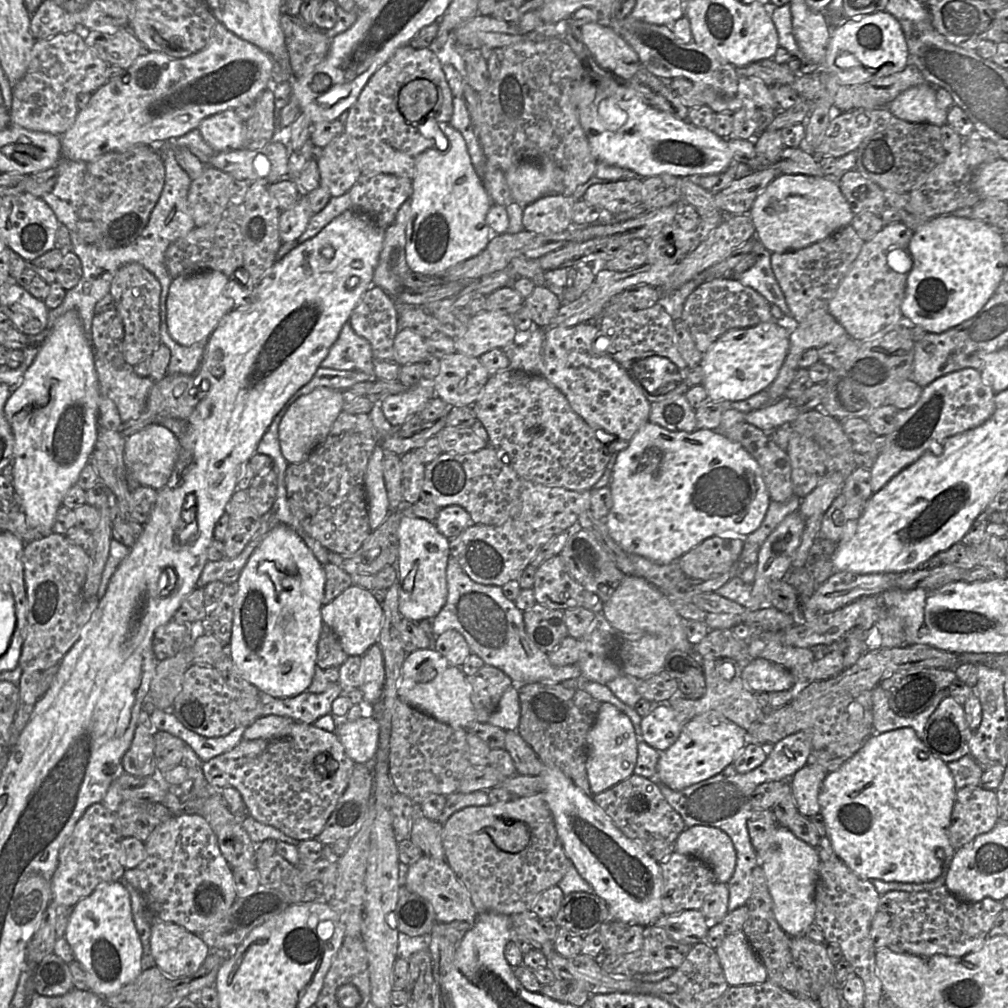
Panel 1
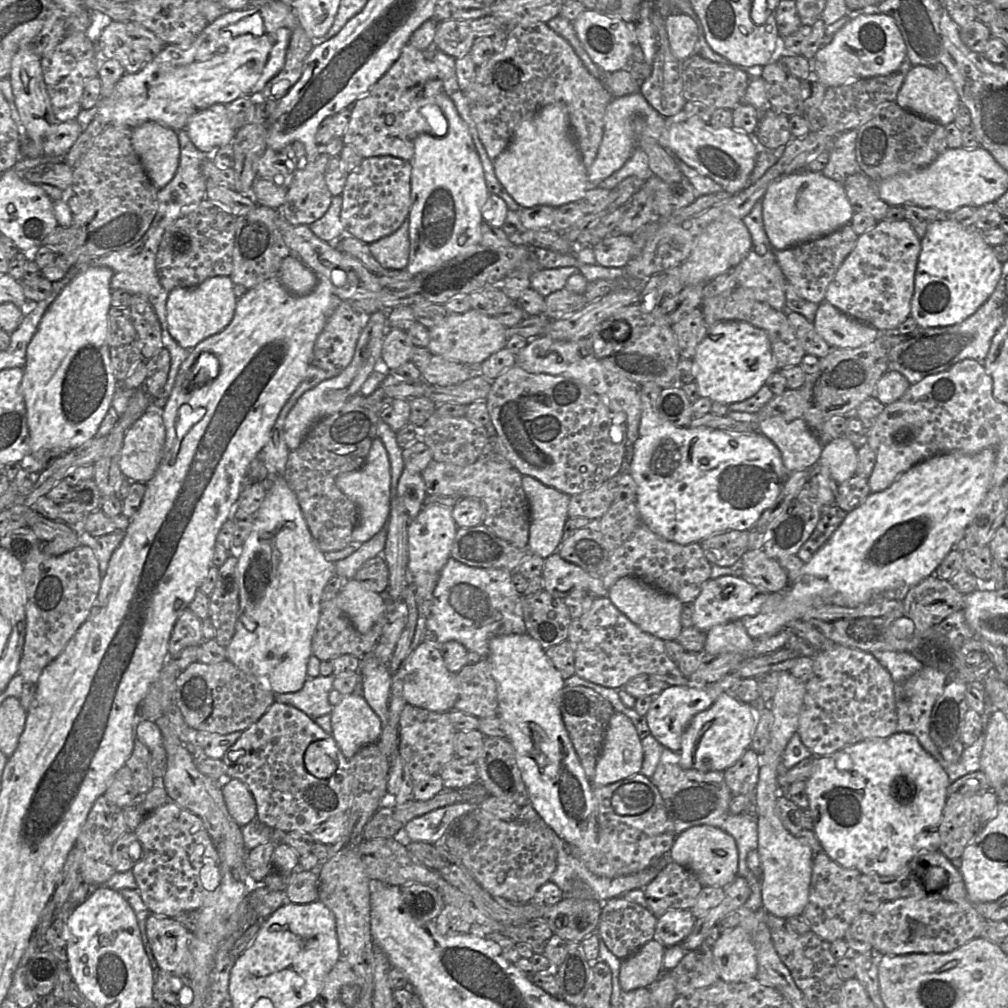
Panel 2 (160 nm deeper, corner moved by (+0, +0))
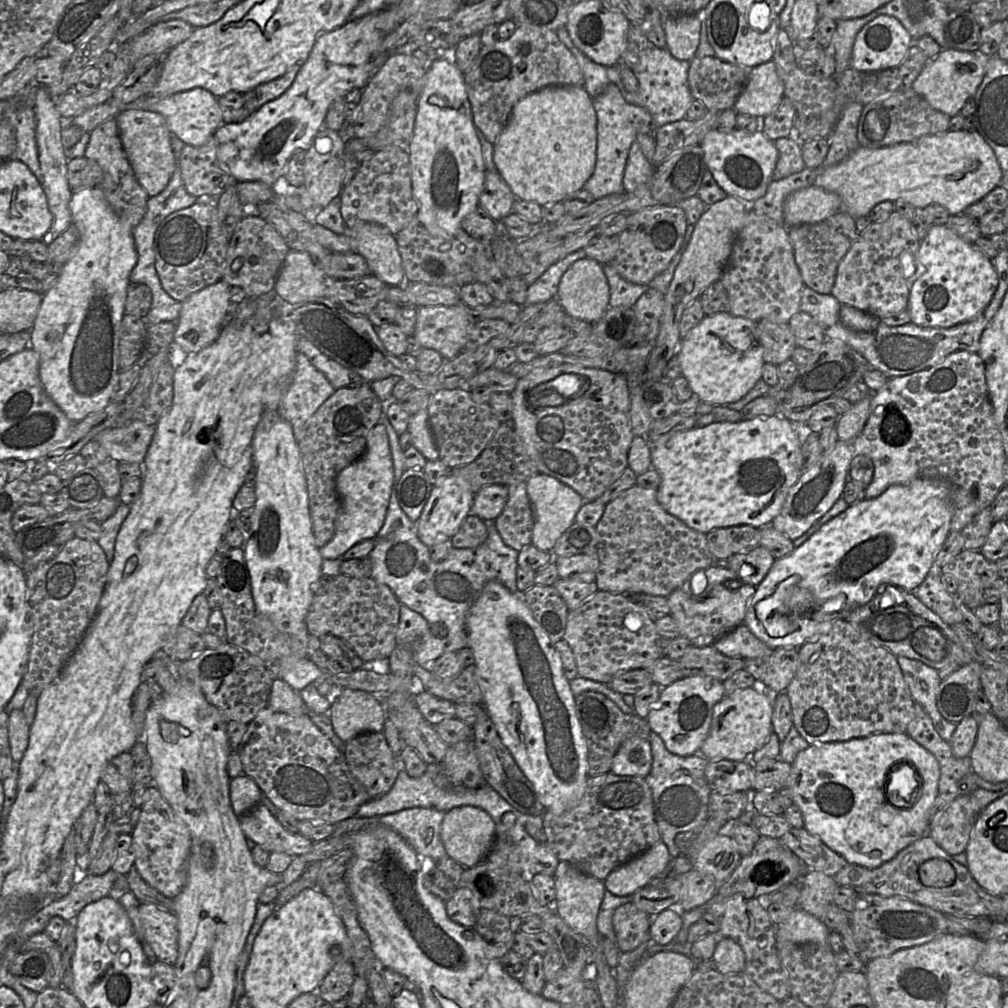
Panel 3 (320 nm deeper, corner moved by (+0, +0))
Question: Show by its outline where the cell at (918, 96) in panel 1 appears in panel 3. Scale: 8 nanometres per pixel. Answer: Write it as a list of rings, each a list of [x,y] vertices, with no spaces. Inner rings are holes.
[[[942,48],[936,57],[927,59],[911,88],[922,96],[932,108],[953,117],[959,114],[968,99],[974,97],[984,78],[988,59],[989,56],[983,54],[979,49],[969,52]]]

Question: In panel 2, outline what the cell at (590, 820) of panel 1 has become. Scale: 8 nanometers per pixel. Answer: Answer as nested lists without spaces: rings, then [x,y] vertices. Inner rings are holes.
[[[528,633],[494,637],[489,642],[487,660],[497,683],[499,716],[504,723],[506,739],[511,743],[517,765],[528,791],[529,802],[542,820],[571,847],[588,851],[598,837],[596,803],[592,783],[587,779],[562,720],[559,704],[565,680],[555,668],[538,641]]]

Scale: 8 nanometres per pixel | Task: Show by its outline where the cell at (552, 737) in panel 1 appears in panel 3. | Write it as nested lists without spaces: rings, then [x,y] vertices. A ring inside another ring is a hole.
[[[584,691],[575,696],[577,716],[587,743],[588,775],[610,772],[613,758],[624,741],[631,737],[649,739],[651,732],[646,718],[637,714],[625,714],[605,695],[596,691]]]

